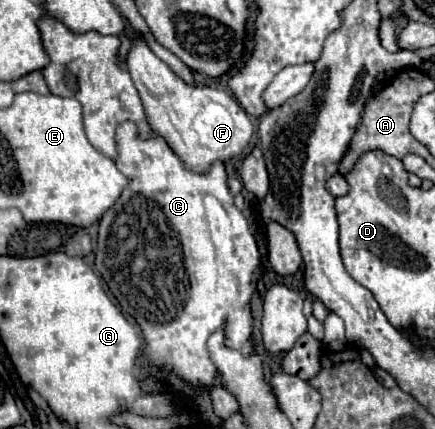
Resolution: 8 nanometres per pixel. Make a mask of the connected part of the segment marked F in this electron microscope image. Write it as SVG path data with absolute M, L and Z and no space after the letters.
M133 32L131 36L127 68L141 96L151 128L167 140L167 144L173 148L173 152L177 152L189 170L207 172L211 162L225 162L241 154L249 144L253 136L253 124L239 102L229 92L185 84L161 58L153 54L141 32Z

